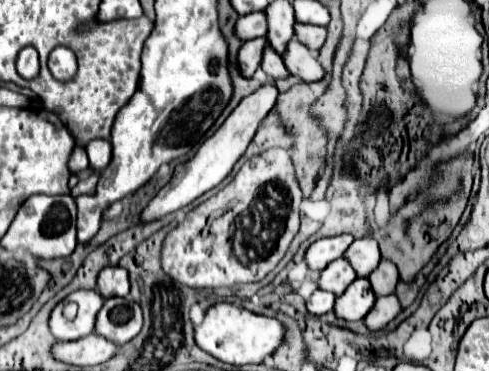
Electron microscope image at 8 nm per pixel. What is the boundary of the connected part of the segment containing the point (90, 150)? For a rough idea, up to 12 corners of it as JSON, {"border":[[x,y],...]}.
{"border":[[91,141],[89,167],[105,169],[111,163],[111,143]]}

